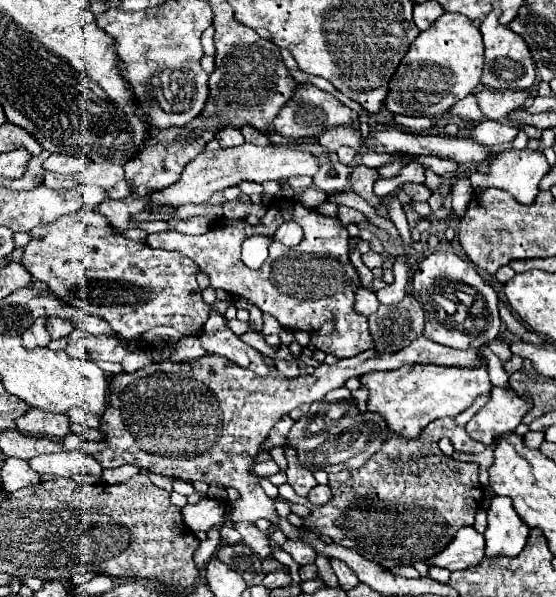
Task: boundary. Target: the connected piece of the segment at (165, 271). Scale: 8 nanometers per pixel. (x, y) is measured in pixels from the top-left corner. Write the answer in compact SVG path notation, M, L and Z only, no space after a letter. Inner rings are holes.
M80 209L76 213L60 217L54 223L32 229L30 235L32 239L26 245L22 265L32 273L32 277L48 283L50 293L54 293L68 305L80 307L90 315L106 319L112 329L124 339L138 339L142 333L160 325L176 327L182 333L194 333L208 319L210 305L202 299L202 291L196 283L196 263L176 251L152 249L146 243L126 241L120 235L112 235L108 219L100 213Z

